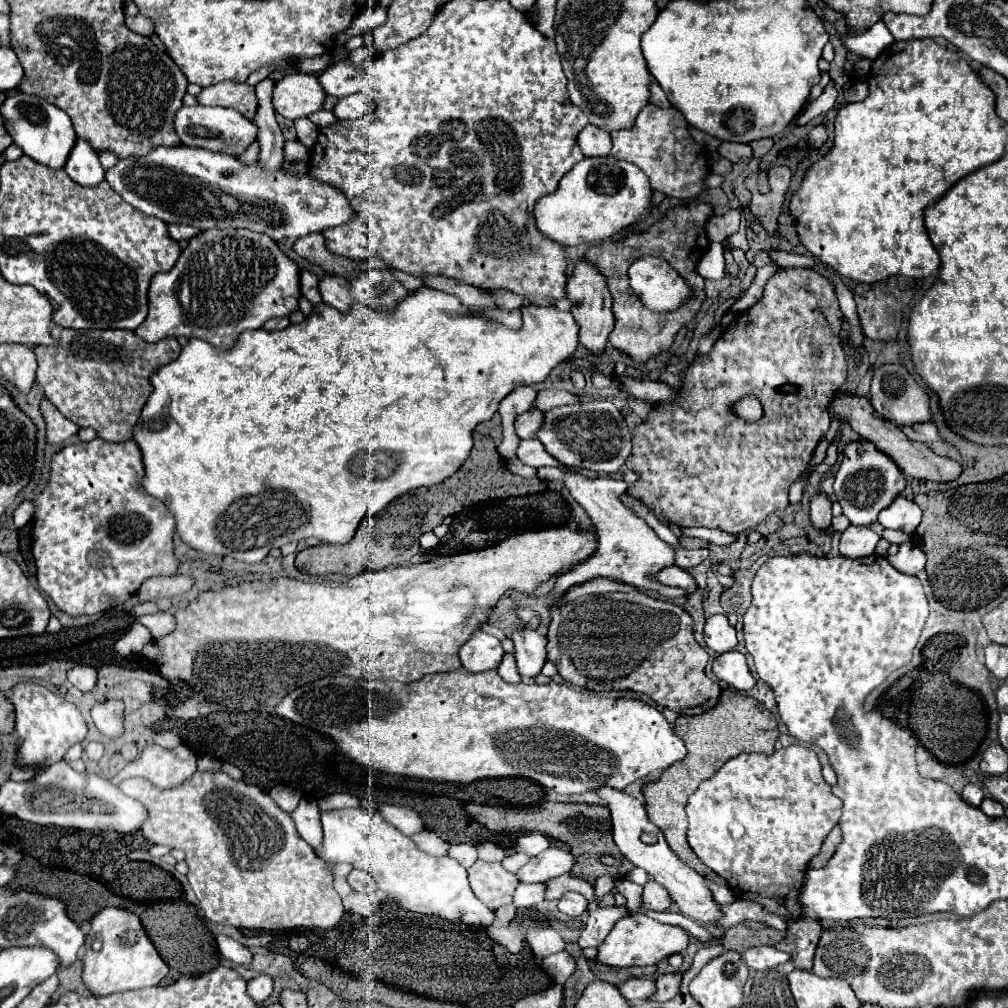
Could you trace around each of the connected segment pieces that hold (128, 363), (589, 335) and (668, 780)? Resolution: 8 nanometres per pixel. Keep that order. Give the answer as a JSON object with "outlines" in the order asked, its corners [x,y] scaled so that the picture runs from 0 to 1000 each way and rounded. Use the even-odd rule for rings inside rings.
{"outlines":[[[[60,322],[52,324],[52,334],[56,336],[56,342],[34,344],[34,350],[38,354],[38,368],[36,378],[44,384],[46,396],[67,416],[77,420],[79,424],[91,424],[97,428],[97,434],[105,438],[127,438],[131,436],[133,422],[139,416],[141,404],[145,402],[147,394],[151,392],[151,380],[149,374],[161,364],[171,360],[177,350],[179,342],[175,336],[167,334],[157,340],[147,340],[139,334],[135,334],[133,328],[71,328],[63,326]]],[[[573,259],[567,275],[562,281],[562,297],[567,301],[565,311],[569,313],[571,320],[575,322],[575,340],[589,350],[595,350],[603,340],[603,332],[609,326],[609,313],[607,313],[607,293],[599,283],[599,273],[587,263],[585,259]]],[[[718,684],[714,689],[714,695],[704,705],[690,709],[690,711],[675,709],[669,717],[669,723],[681,737],[683,749],[675,757],[663,761],[653,775],[643,777],[637,783],[639,793],[641,793],[641,805],[643,805],[645,814],[659,824],[659,830],[661,830],[665,842],[677,854],[681,854],[688,864],[692,864],[700,872],[704,872],[708,876],[718,876],[706,862],[702,862],[690,850],[690,846],[687,846],[687,840],[683,838],[683,832],[681,832],[683,791],[692,783],[692,779],[696,775],[706,771],[722,753],[726,753],[734,747],[766,747],[768,737],[774,729],[772,717],[770,717],[770,711],[748,691],[740,691],[740,689],[728,688],[724,684]]]]}

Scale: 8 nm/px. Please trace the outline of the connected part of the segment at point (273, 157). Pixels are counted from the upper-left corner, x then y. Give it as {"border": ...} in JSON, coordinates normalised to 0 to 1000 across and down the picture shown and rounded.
{"border":[[[262,78],[254,84],[254,96],[256,96],[256,112],[252,116],[252,122],[256,124],[256,142],[258,142],[258,156],[256,160],[266,168],[274,170],[280,166],[282,160],[282,136],[278,132],[278,126],[274,122],[272,106],[270,106],[270,88],[272,78]]]}

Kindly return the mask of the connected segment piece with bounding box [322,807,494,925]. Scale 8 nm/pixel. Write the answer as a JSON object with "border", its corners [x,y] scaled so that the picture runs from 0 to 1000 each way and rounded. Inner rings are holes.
{"border":[[[361,801],[355,803],[329,803],[319,807],[321,820],[321,850],[325,854],[349,856],[371,870],[379,882],[395,898],[411,906],[431,908],[460,918],[486,918],[488,904],[478,898],[464,880],[462,862],[448,850],[429,850],[413,842],[413,838],[399,828],[393,820],[381,814],[377,807]]]}

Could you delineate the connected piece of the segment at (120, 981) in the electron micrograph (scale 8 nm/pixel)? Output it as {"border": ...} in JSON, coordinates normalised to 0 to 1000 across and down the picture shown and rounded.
{"border":[[[105,900],[91,914],[83,938],[83,977],[95,989],[117,983],[153,979],[167,967],[167,957],[157,947],[139,910],[125,902]]]}

